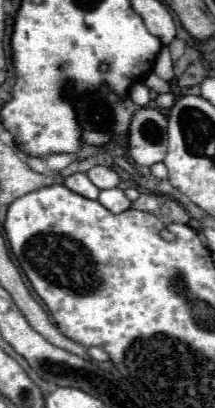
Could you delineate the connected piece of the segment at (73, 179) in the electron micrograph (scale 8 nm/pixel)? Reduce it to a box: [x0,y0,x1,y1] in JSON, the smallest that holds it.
[63,174,99,200]

